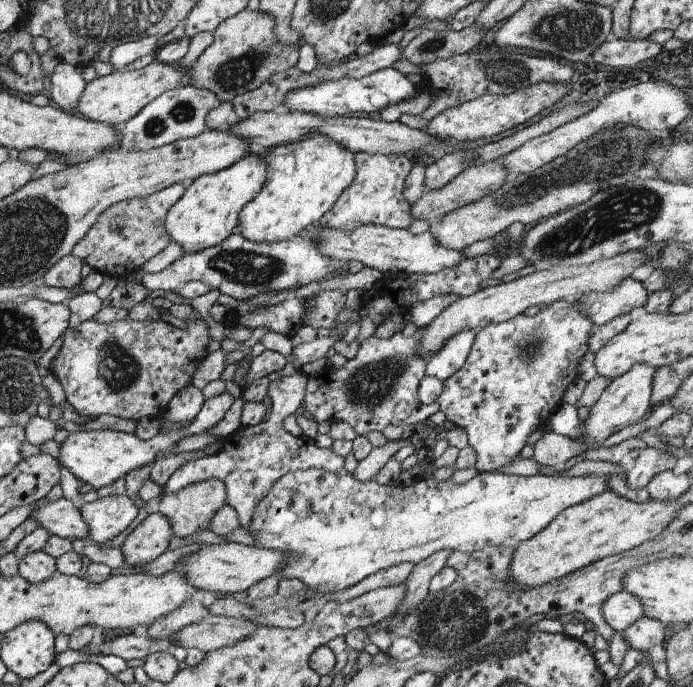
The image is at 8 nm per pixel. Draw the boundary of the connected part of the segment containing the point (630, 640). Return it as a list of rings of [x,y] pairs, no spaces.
[[[640,617],[638,621],[633,622],[625,631],[620,634],[625,638],[627,644],[642,651],[649,651],[652,646],[664,645],[665,626],[657,620],[650,617]]]

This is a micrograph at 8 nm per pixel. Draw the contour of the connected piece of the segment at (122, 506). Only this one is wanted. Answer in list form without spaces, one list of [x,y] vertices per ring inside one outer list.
[[[108,495],[92,503],[85,503],[80,512],[89,526],[90,543],[102,544],[116,538],[132,524],[139,504],[125,495]]]

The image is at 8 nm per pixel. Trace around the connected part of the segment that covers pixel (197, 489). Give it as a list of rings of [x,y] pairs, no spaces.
[[[208,479],[185,486],[161,497],[158,510],[170,519],[173,535],[184,538],[201,529],[209,529],[212,515],[225,505],[224,482]]]

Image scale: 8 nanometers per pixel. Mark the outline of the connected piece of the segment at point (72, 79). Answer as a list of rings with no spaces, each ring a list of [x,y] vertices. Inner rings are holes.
[[[60,62],[53,71],[50,89],[51,102],[68,113],[76,112],[87,83],[82,77],[82,69]]]

